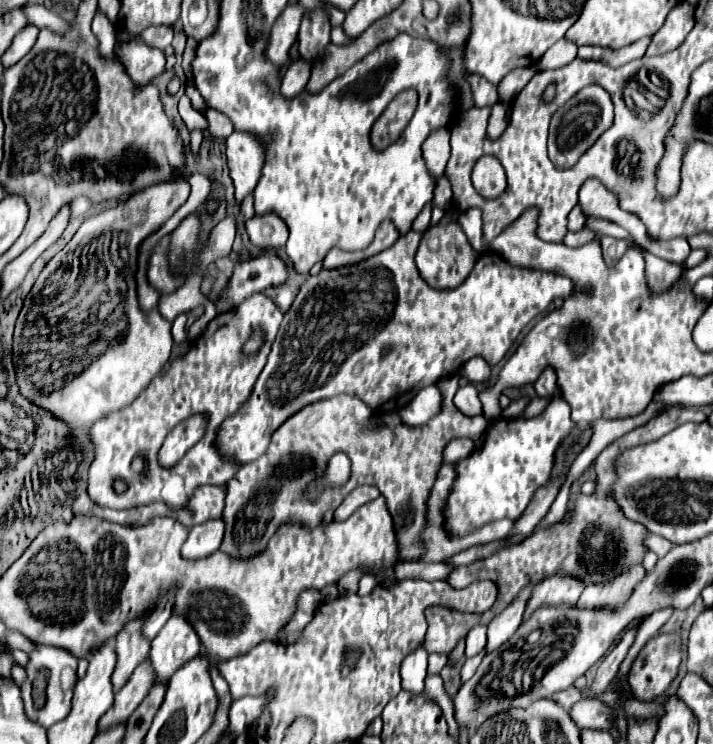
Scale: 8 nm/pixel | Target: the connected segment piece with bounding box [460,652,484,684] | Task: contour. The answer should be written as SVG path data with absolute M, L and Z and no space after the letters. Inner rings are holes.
M480 652L472 658L467 658L461 668L460 677L462 684L469 680L476 672L484 658L484 652Z

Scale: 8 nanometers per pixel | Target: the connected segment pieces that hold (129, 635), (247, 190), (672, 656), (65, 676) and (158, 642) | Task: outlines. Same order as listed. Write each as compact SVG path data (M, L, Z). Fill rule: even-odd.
M128 622L124 630L116 636L116 670L112 674L114 692L118 692L124 682L130 680L132 672L148 658L150 642L140 638L140 622Z
M234 132L226 140L226 154L228 154L228 166L230 166L230 178L234 180L236 186L236 200L242 204L242 200L254 192L258 180L260 180L260 170L264 164L264 148L252 134L244 132Z
M676 634L654 636L636 656L630 670L630 686L638 700L664 696L680 666L680 638Z
M38 644L38 648L30 654L30 662L26 666L28 678L20 686L20 690L22 690L22 700L24 700L24 712L28 714L28 718L32 718L32 722L36 722L44 728L50 728L52 724L66 718L66 714L70 710L72 690L74 690L74 684L76 684L76 666L78 666L78 656L74 656L70 650L62 650L62 648L56 648L56 646ZM40 672L48 674L48 680L46 680L46 686L44 686L42 706L40 706L40 698L34 698L34 682L36 682Z
M172 616L152 640L150 664L156 672L154 682L168 684L172 674L198 654L200 638L196 636L194 628L182 616Z

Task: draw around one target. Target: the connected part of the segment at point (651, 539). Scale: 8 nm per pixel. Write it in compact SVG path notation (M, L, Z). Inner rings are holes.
M650 534L648 538L646 538L646 546L648 546L648 550L652 550L658 558L662 558L662 556L666 556L670 550L672 550L672 542L670 540L666 540L666 538L662 538L662 536L656 536L656 534Z

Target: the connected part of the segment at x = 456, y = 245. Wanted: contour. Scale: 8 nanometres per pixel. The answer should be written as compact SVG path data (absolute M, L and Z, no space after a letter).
M456 222L446 224L446 226L442 226L442 224L430 226L428 232L424 234L420 248L418 248L418 254L416 254L416 266L422 274L422 278L432 288L440 288L440 290L460 286L462 280L470 274L476 260L478 260L478 252L470 246L466 234L462 232L460 224L456 224Z

